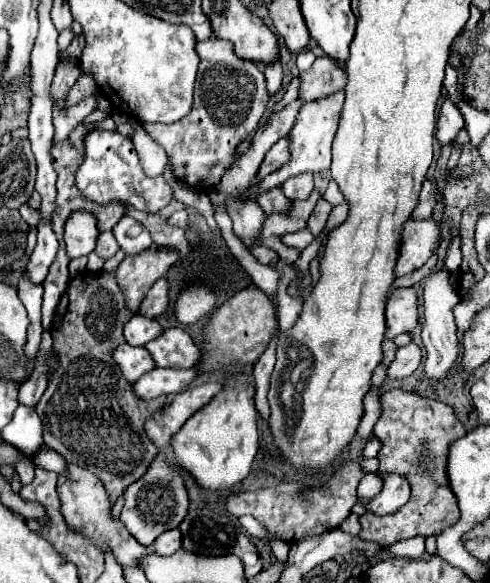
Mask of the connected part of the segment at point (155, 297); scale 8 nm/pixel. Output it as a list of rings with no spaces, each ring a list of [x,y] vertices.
[[[159,279],[153,289],[149,289],[149,293],[145,295],[139,313],[145,317],[159,317],[169,305],[169,297],[167,297],[167,281]]]

